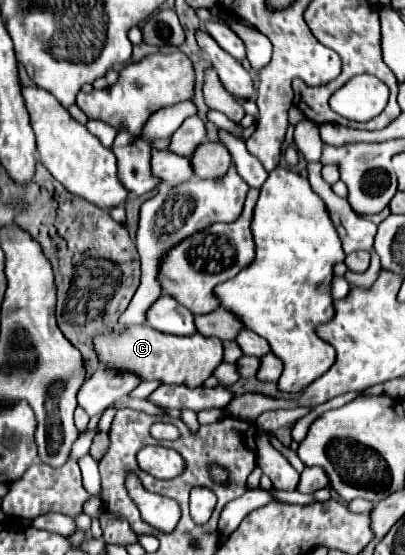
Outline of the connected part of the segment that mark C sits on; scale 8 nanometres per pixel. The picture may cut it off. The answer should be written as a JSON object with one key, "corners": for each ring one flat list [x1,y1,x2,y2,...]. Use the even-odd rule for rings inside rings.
{"corners":[[130,326,120,332,100,334,94,338,94,348,100,362,112,368,130,370,142,380,162,380,164,384,184,384,188,388,202,386,224,358,224,346,216,338,206,338,198,332,192,336,172,336,150,326]]}

